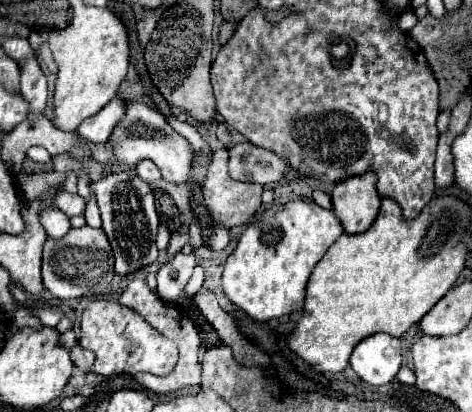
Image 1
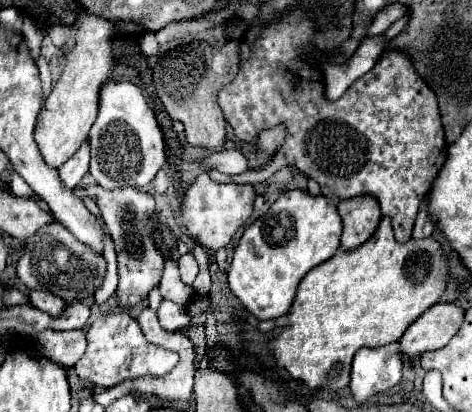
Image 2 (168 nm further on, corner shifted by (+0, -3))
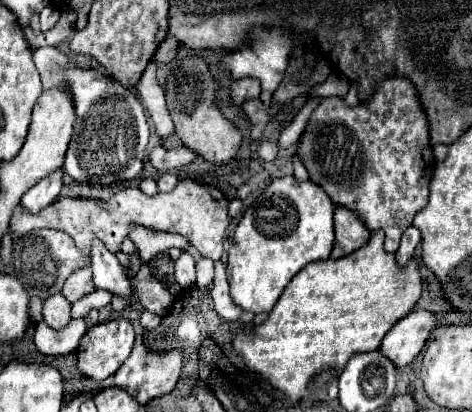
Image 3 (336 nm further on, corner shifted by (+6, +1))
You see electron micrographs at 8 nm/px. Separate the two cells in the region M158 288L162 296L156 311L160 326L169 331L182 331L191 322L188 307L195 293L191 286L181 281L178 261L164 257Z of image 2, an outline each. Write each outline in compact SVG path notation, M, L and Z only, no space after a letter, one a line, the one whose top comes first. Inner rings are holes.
M164 257L162 277L158 288L162 299L176 302L182 308L188 309L194 298L194 289L181 281L178 261Z
M162 299L156 312L160 326L165 328L165 330L182 331L191 322L188 309L182 308L171 300Z

